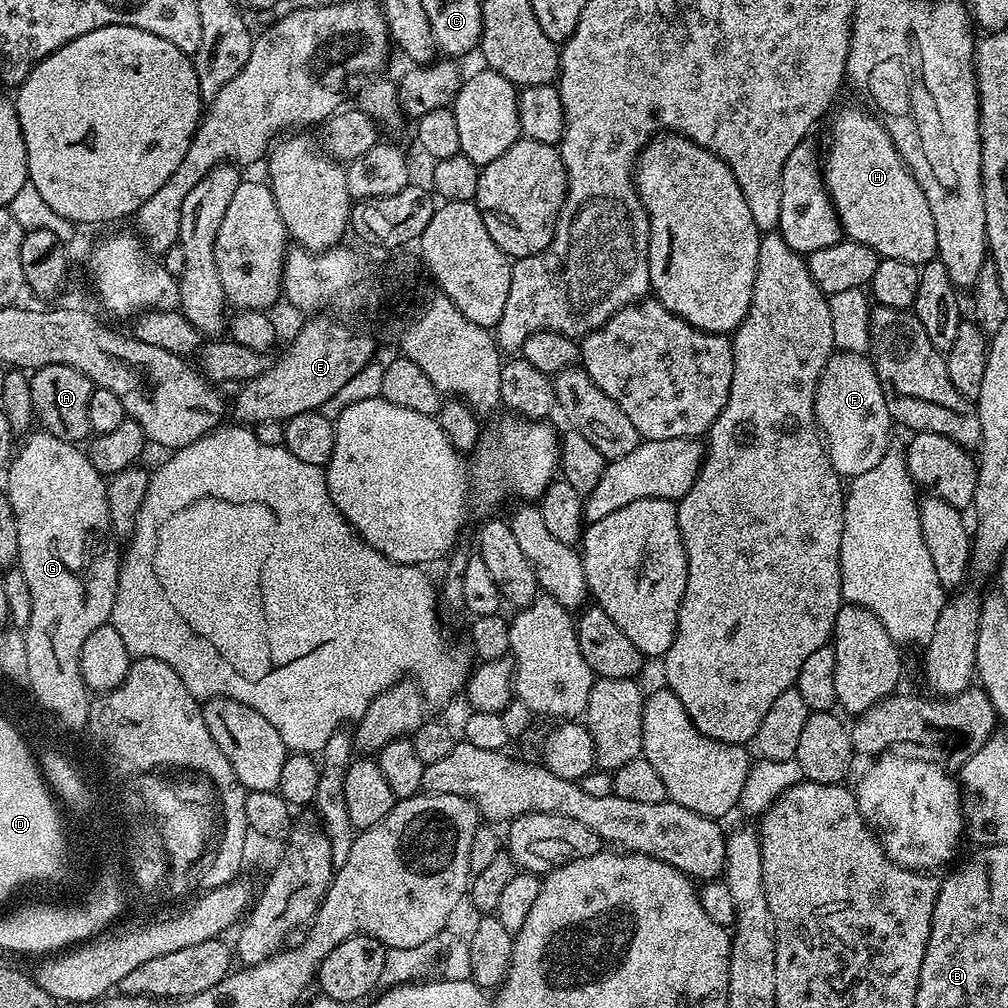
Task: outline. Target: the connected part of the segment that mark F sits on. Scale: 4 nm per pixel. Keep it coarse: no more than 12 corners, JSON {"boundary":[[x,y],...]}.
{"boundary":[[833,351],[816,426],[841,478],[882,462],[894,421],[867,355]]}

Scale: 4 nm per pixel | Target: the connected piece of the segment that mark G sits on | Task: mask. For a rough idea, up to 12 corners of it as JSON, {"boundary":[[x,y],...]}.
{"boundary":[[33,430],[7,467],[34,601],[30,686],[88,723],[82,642],[122,552],[87,451]]}

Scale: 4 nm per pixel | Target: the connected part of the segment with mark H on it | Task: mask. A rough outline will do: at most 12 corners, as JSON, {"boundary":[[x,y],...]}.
{"boundary":[[844,108],[822,175],[843,235],[937,259],[930,202],[871,111]]}

